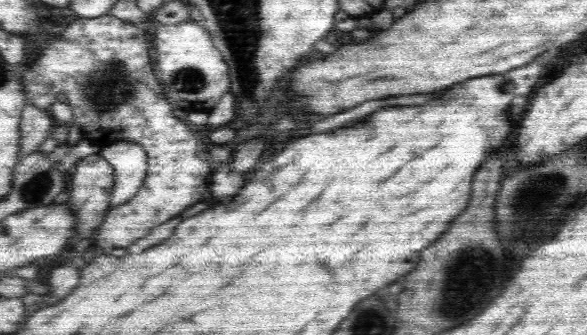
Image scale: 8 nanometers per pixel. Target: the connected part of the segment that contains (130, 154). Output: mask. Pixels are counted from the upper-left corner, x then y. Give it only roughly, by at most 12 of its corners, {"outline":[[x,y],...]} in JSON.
{"outline":[[118,140],[98,153],[114,171],[110,204],[120,206],[146,178],[146,151]]}

